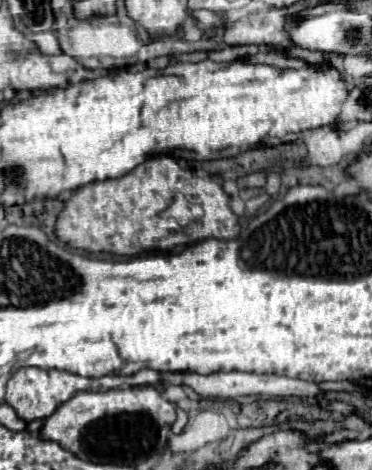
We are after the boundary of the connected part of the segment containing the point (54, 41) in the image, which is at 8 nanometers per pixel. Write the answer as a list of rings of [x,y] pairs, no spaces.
[[[36,32],[36,34],[26,34],[38,48],[42,54],[46,56],[56,56],[60,54],[60,44],[58,44],[58,38],[52,34],[52,32]]]

